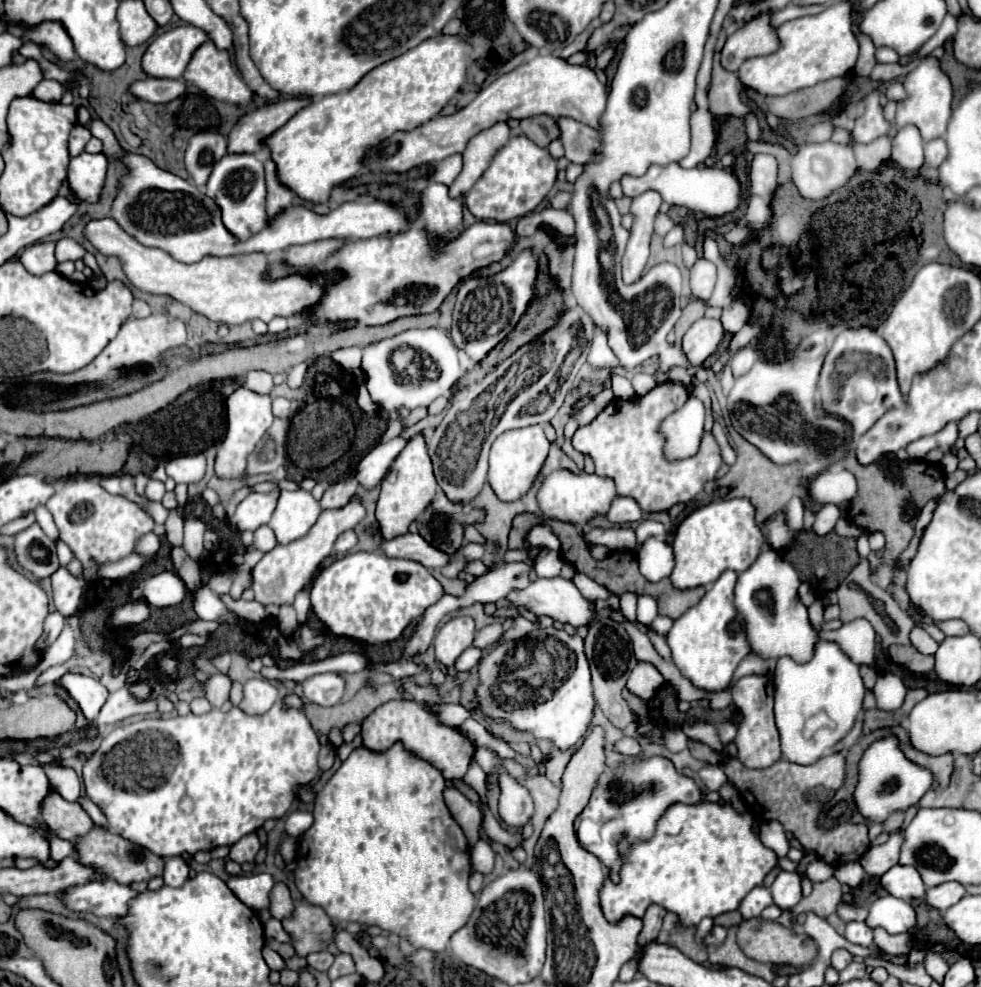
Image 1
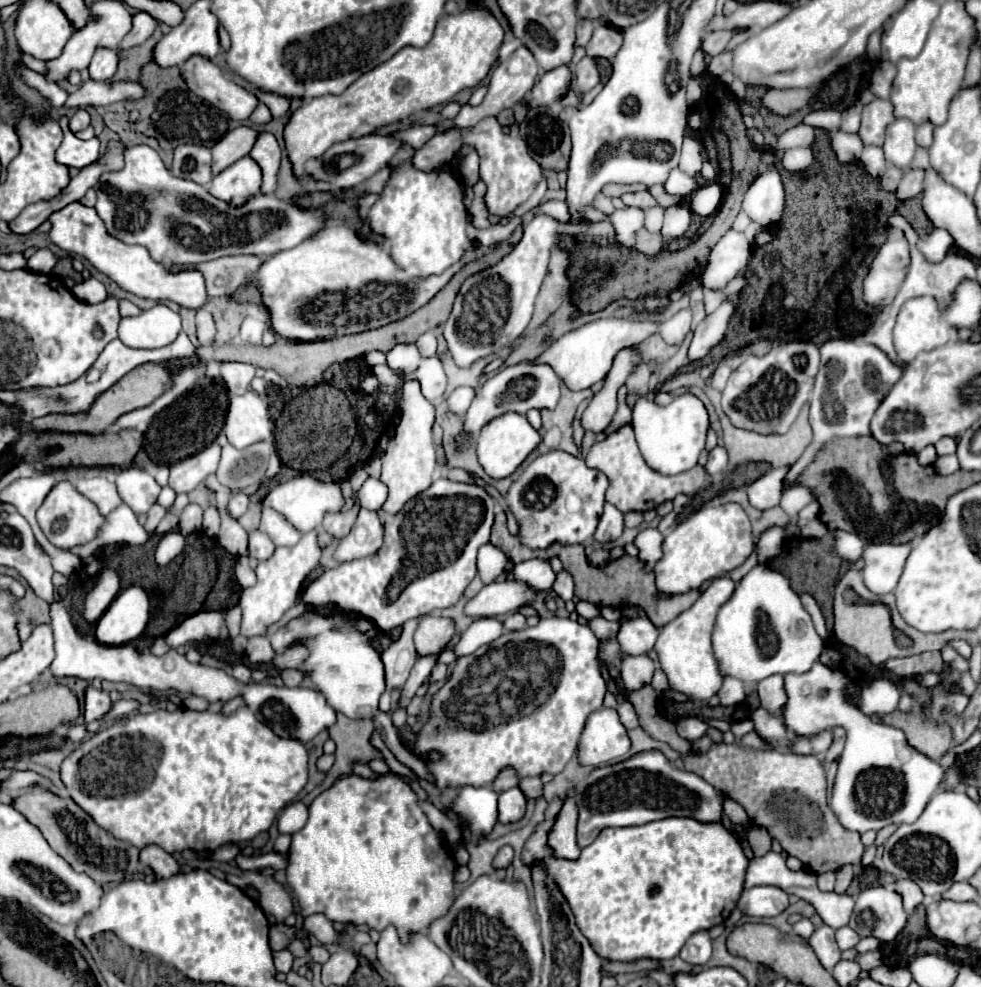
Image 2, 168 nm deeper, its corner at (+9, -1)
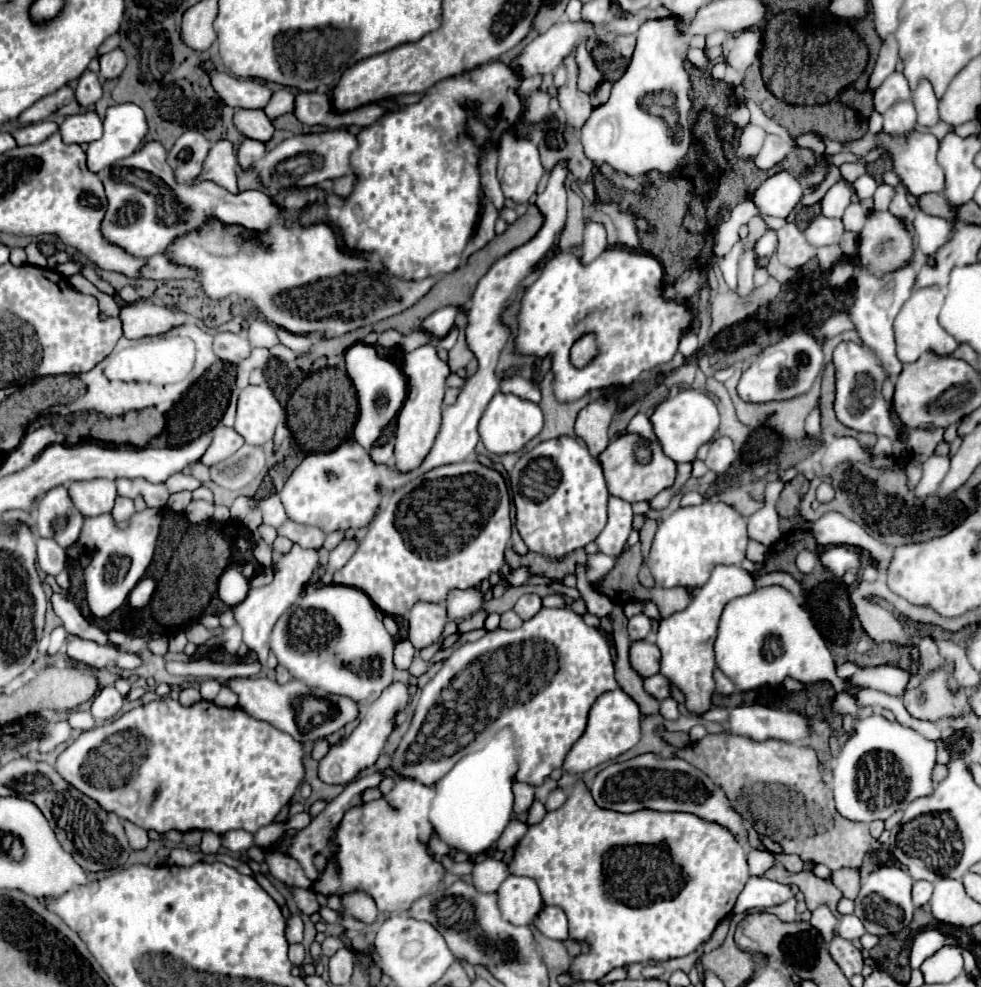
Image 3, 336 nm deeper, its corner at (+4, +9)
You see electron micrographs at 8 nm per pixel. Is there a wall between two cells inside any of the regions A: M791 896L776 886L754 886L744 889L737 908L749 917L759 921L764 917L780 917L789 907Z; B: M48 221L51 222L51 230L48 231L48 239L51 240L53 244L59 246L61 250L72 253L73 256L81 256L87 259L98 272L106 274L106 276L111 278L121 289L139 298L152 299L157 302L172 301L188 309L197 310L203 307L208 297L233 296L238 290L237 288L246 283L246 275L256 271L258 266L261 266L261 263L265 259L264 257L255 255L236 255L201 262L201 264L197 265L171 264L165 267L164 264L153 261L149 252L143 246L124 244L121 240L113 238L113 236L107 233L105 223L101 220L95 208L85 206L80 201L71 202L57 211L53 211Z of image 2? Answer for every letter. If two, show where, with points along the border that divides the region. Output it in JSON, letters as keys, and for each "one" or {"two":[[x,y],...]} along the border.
{"A":"one","B":{"two":[[167,269],[172,272],[197,270],[203,278],[205,291],[208,296]]}}

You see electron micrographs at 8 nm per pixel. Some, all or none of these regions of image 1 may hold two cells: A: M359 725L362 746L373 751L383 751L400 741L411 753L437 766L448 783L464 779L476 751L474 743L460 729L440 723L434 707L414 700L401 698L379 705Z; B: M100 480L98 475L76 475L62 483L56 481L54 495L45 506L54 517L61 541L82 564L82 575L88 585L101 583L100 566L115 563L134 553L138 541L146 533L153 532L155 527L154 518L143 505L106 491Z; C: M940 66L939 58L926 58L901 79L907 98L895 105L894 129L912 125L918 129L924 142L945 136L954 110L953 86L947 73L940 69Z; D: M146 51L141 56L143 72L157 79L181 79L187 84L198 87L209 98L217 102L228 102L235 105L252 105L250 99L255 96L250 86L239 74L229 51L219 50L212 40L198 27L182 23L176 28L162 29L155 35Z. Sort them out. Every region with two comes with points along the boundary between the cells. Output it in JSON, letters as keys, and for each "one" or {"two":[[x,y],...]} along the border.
{"A":"one","B":"one","C":"one","D":{"two":[[208,40],[205,40],[191,54],[188,64],[183,71],[183,77]]}}

